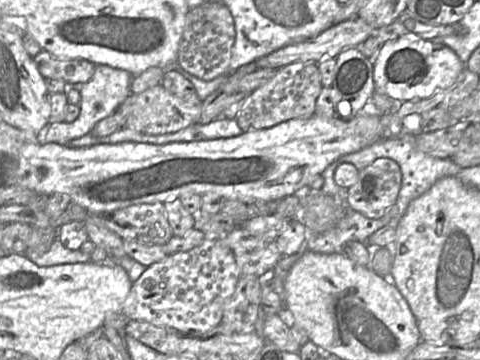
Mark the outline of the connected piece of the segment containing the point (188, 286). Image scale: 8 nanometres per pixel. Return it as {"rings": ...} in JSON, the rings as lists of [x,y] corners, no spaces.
{"rings":[[[206,238],[189,251],[170,254],[146,267],[132,283],[121,313],[129,320],[183,332],[208,331],[221,323],[224,308],[240,277],[234,254],[223,239]]]}

